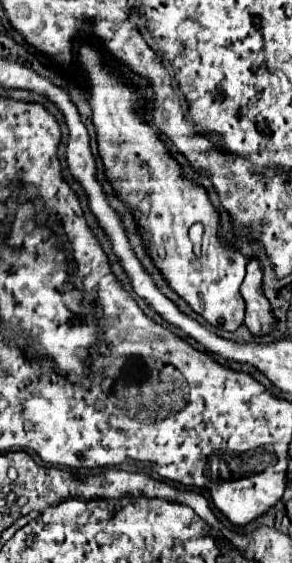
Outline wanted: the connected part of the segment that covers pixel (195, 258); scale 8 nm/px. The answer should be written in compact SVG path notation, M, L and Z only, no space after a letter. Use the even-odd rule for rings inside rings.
M91 45L81 47L79 63L85 69L89 83L91 83L89 103L93 109L93 125L97 129L97 143L99 143L99 155L101 155L103 167L105 167L105 177L107 177L107 181L111 181L117 197L131 209L133 219L137 223L137 229L141 233L141 239L145 243L145 253L151 257L153 265L163 273L169 287L181 299L185 299L195 313L199 313L213 327L219 327L223 331L235 331L239 325L243 325L243 317L245 317L245 301L239 293L239 285L243 283L243 277L245 277L247 259L239 251L229 249L219 241L219 237L217 237L219 215L213 209L213 205L209 203L207 191L199 185L193 185L193 181L181 177L179 163L167 153L163 141L155 135L151 125L145 123L143 117L135 111L137 91L131 85L125 85L119 77L115 77L107 69L99 49L95 49ZM193 223L203 225L203 241L201 241L199 253L195 251L195 247L189 239L189 227Z

